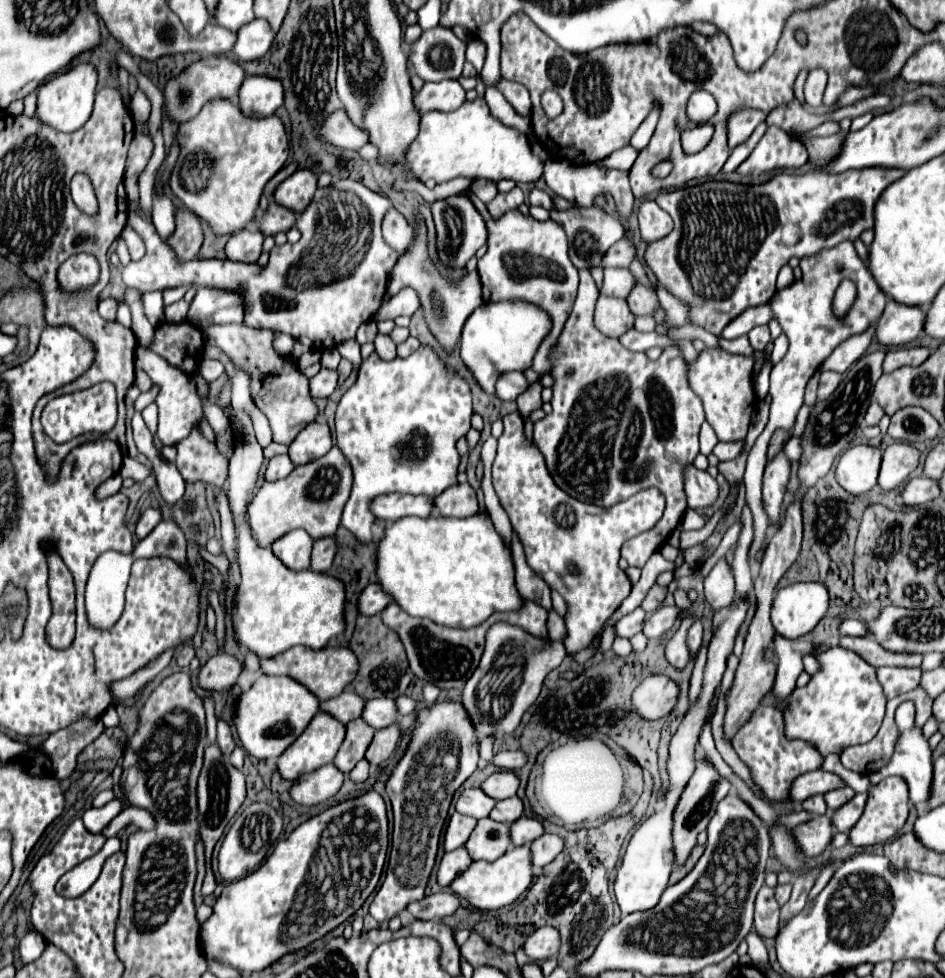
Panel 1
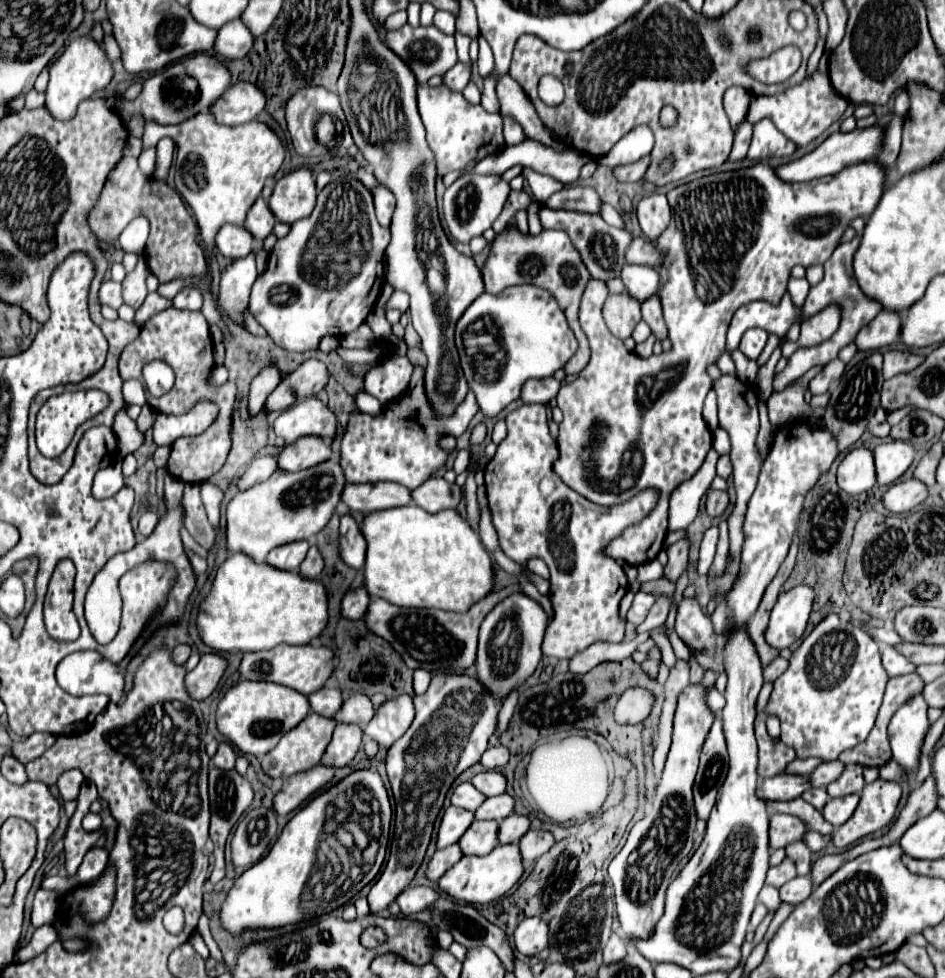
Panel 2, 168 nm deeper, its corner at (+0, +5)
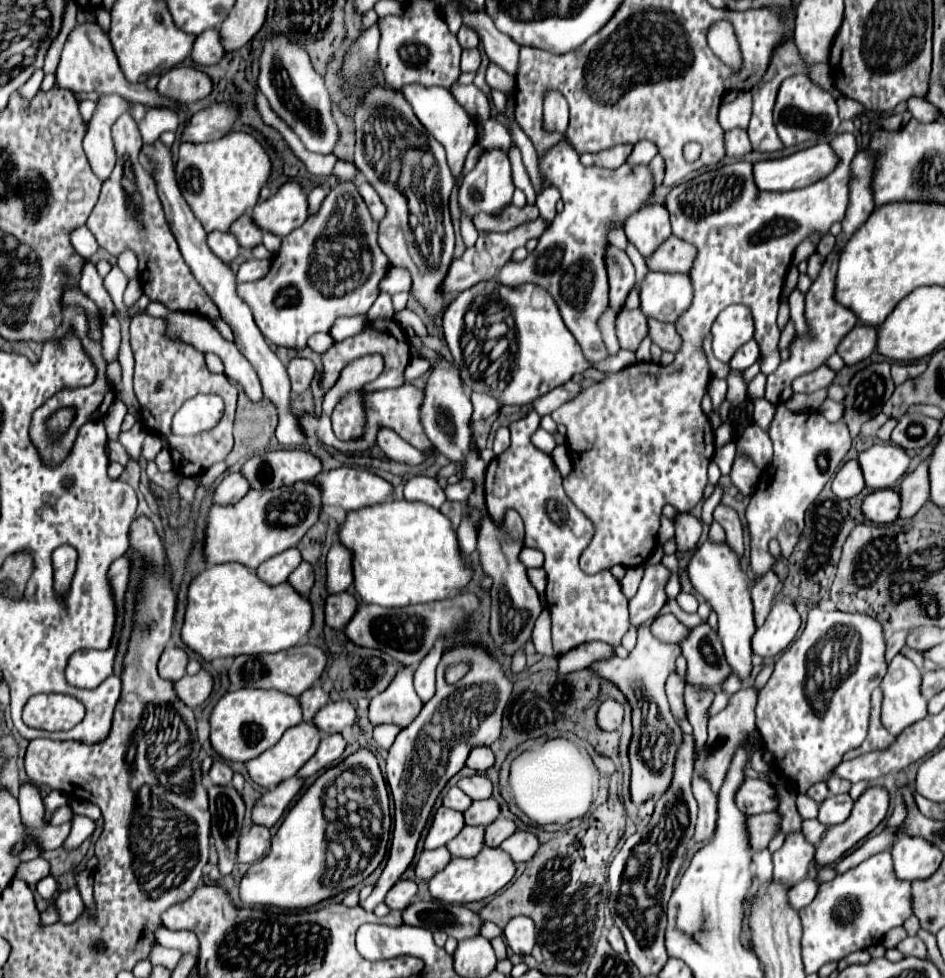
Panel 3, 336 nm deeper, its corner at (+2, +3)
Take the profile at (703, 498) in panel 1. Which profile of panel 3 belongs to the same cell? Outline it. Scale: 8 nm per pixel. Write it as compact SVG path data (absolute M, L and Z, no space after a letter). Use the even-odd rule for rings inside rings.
M718 505L714 511L714 519L724 527L726 531L726 541L730 543L730 547L744 555L744 525L738 517L738 513L732 507L726 505Z

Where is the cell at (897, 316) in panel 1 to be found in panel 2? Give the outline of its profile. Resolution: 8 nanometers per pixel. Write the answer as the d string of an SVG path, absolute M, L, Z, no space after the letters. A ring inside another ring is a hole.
M882 309L868 327L860 329L856 335L854 343L858 345L860 351L870 351L870 349L882 349L900 339L902 333L902 317L896 311Z

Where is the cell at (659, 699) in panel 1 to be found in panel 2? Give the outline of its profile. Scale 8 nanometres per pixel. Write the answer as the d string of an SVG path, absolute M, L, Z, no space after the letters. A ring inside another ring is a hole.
M630 687L622 693L622 697L618 699L618 705L616 705L616 721L620 725L636 725L636 723L642 723L652 707L654 707L654 693L644 689L644 687Z

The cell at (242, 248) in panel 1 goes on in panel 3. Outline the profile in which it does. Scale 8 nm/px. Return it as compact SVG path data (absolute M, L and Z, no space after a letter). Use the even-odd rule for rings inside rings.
M214 231L208 235L206 239L210 251L224 263L230 263L236 255L238 255L238 241L234 239L234 235L230 235L228 231L226 233L220 233L220 231Z

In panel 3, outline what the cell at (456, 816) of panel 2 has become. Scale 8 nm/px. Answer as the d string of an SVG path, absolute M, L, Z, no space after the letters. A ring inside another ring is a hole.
M440 807L432 819L424 847L438 849L446 845L450 839L454 839L462 831L462 827L464 827L464 815L460 811L450 811L446 807Z

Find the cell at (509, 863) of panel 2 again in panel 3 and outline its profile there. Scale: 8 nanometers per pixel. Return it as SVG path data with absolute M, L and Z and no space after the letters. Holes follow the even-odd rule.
M484 847L472 859L452 859L442 871L438 871L428 881L428 887L430 887L432 897L438 901L470 903L470 901L480 901L480 899L490 897L496 891L500 891L506 883L510 883L514 873L516 873L516 865L514 865L514 861L510 861L508 853L504 853L500 847L496 847L496 849Z

